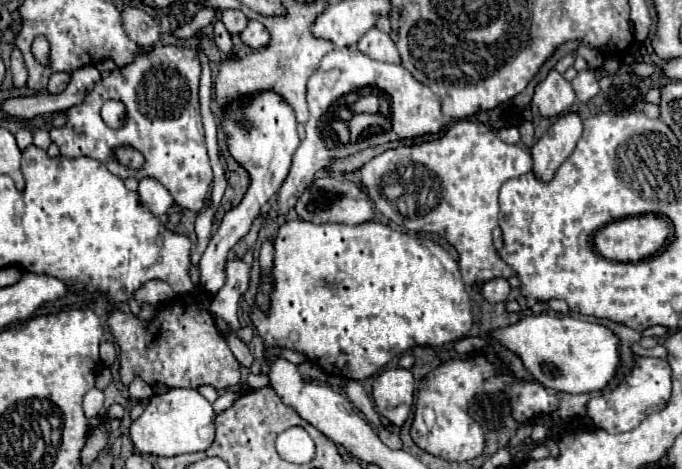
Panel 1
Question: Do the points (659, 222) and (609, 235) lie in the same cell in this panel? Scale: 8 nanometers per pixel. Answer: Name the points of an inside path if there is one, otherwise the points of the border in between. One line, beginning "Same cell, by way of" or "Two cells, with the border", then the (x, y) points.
Same cell, by way of (616, 230)

